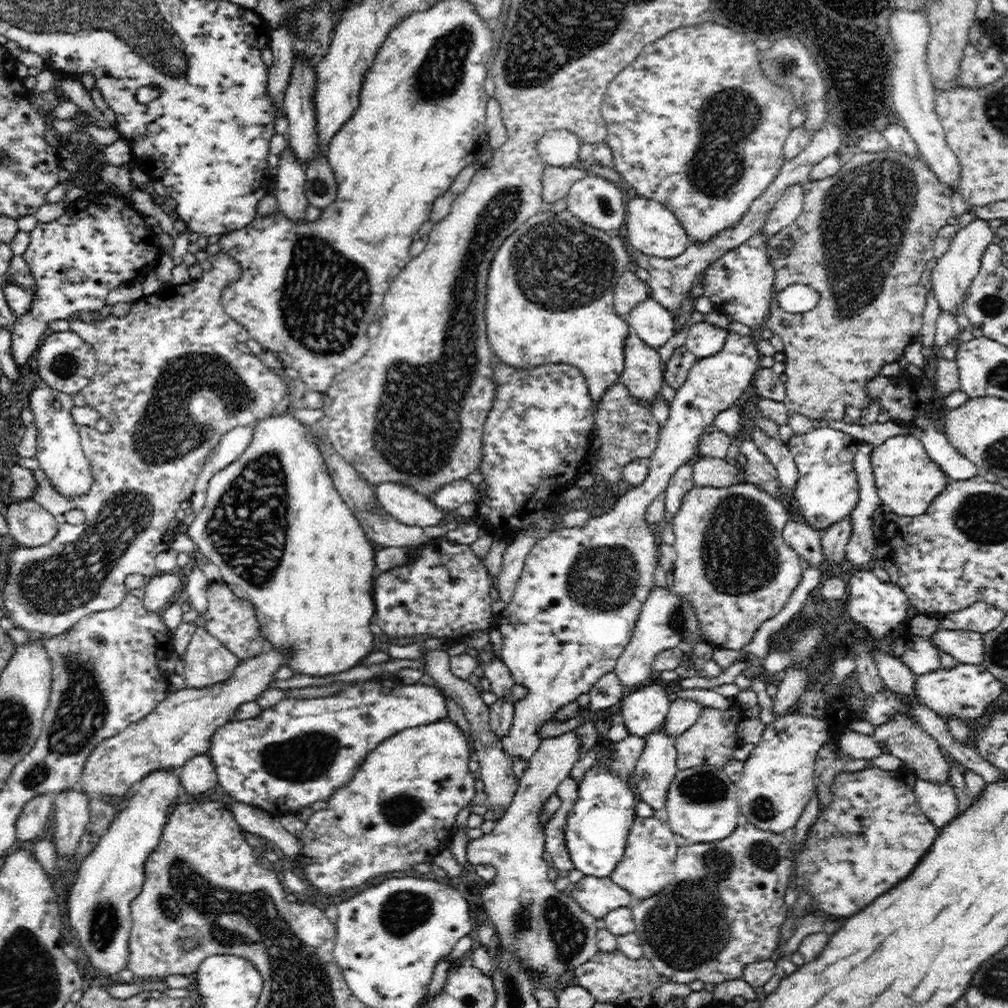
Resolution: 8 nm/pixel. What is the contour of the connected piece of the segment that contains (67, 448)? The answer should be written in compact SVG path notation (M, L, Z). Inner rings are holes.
M49 386L37 387L29 395L28 402L34 413L34 425L38 429L35 458L40 462L40 469L46 473L50 485L56 492L72 499L86 495L93 484L91 467L80 444L79 425L71 415L72 407L75 405L74 396L58 392Z

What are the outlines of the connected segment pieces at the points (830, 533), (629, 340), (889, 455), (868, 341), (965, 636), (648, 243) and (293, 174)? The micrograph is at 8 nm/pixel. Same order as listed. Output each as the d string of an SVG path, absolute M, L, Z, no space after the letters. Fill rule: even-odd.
M848 515L822 532L820 545L824 553L825 566L833 566L845 558L846 545L852 535L851 521L852 518Z
M630 331L625 340L625 367L619 381L624 382L634 399L652 406L664 382L663 366L658 351Z
M914 435L893 436L880 446L872 448L872 469L875 486L882 504L900 516L920 516L951 482L930 459L928 451Z
M892 149L883 150L882 152L858 152L856 151L849 157L845 158L842 168L834 174L834 176L823 179L807 181L802 186L803 190L803 208L798 218L788 224L786 228L782 228L782 246L778 246L778 256L767 256L769 263L774 267L774 280L771 294L771 303L769 313L764 321L764 328L772 330L773 334L781 337L784 344L783 354L785 356L784 363L786 369L784 373L785 381L785 398L783 403L788 407L790 413L802 414L818 420L822 426L825 426L826 420L842 421L846 414L846 406L854 406L854 408L863 409L870 404L870 395L866 391L866 382L872 380L874 376L880 374L884 364L892 364L897 362L898 356L904 354L904 348L908 344L912 344L920 340L920 330L922 328L922 314L926 308L926 296L928 290L922 285L921 275L927 269L929 260L934 258L934 238L943 226L946 226L948 218L954 216L952 203L950 201L950 187L946 183L940 182L938 177L934 175L930 165L926 162L921 154L910 157ZM782 248L790 249L787 257L782 257L782 270L778 270L778 258L780 258L780 250ZM790 284L808 285L820 295L818 304L808 312L802 314L792 314L786 312L778 304L778 293L782 292L786 286ZM783 320L790 322L789 326L782 325Z
M940 628L929 638L939 651L950 654L958 663L982 665L984 660L983 634L966 630Z
M642 197L628 198L625 223L630 246L642 254L672 259L680 256L688 248L690 238L679 223L677 216L668 207L655 200Z
M290 148L281 154L273 183L276 185L278 208L290 221L298 222L306 219L309 205L305 193L306 175L304 163L296 159Z

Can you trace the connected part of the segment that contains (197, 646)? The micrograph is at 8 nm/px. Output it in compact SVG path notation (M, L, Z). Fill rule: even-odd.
M200 618L196 626L182 655L185 662L182 676L187 688L204 688L228 680L239 664L238 657L215 636L208 634L204 620Z

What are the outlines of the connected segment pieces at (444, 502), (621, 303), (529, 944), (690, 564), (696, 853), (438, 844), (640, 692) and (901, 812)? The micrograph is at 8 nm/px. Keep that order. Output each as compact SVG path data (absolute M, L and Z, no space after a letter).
M466 479L450 482L445 485L431 500L436 506L450 511L455 515L455 511L463 504L472 503L476 505L481 492L477 486Z
M628 271L617 282L613 294L613 305L616 314L628 314L640 301L648 298L645 282Z
M574 730L556 738L542 739L538 750L529 758L523 776L518 781L518 788L514 792L512 802L507 806L502 818L495 821L495 826L489 834L484 834L479 839L469 840L467 844L467 860L471 864L491 864L497 873L480 894L484 910L488 915L488 923L495 929L497 945L514 953L514 957L538 977L539 988L560 991L556 988L559 978L565 971L578 969L582 964L591 960L598 952L596 933L597 918L588 914L570 898L567 891L556 889L548 877L548 863L542 859L545 851L544 826L539 822L541 808L547 798L557 792L558 785L570 774L571 768L580 758L580 737Z
M745 482L726 488L693 487L673 516L670 530L676 536L673 547L677 557L669 589L694 607L698 627L710 646L730 650L744 648L762 622L776 616L789 602L802 578L805 565L782 535L785 525L794 516L792 506Z
M744 820L735 828L735 831L726 838L715 840L711 843L696 843L677 847L675 856L675 877L660 892L654 896L641 900L637 906L631 908L631 913L636 925L635 933L642 941L643 957L651 960L652 965L661 976L668 977L671 983L688 984L694 980L704 983L725 982L726 980L741 979L744 968L757 961L770 960L777 950L780 941L782 922L786 919L789 906L784 900L786 886L790 880L790 868L792 868L792 853L789 851L787 834L774 831L763 831L756 828L752 823Z
M446 717L444 720L440 720L440 722L422 724L422 726L414 728L405 728L395 736L390 736L390 738L380 743L372 752L369 752L358 770L352 775L352 778L346 784L337 788L337 791L334 791L327 798L326 808L314 811L309 819L305 821L305 829L299 836L303 849L296 858L298 864L302 867L303 879L310 884L313 890L316 890L322 896L338 896L338 894L342 894L346 890L352 890L352 888L368 884L376 876L382 876L382 874L388 874L388 872L404 872L410 870L416 864L431 861L438 852L446 849L448 838L452 831L455 830L454 823L458 812L469 804L479 788L478 779L474 778L473 772L468 767L468 761L472 758L470 747L468 747L469 743L470 740L464 736L458 725Z
M658 683L636 688L625 696L620 707L630 736L646 738L661 728L670 708L669 693Z
M905 766L893 771L882 770L879 767L868 767L856 772L841 772L834 777L833 787L831 788L833 792L832 800L825 809L821 809L816 822L813 822L809 828L807 837L801 846L801 851L797 854L797 865L795 866L795 879L793 880L793 884L795 884L797 891L807 890L807 892L809 892L809 895L812 896L812 904L816 906L813 908L814 911L828 914L831 918L848 918L848 916L854 916L854 914L858 914L862 908L866 908L868 904L872 904L878 896L882 896L882 894L886 894L890 888L894 888L900 880L904 880L904 878L916 868L918 860L922 860L922 856L930 850L930 846L934 844L934 840L936 840L939 832L938 828L932 826L933 822L922 812L918 804L915 793L917 779L918 776Z

